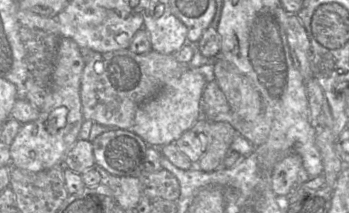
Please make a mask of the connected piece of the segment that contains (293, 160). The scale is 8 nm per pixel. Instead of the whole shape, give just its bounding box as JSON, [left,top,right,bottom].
[271,155,310,197]

